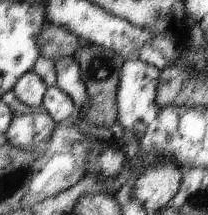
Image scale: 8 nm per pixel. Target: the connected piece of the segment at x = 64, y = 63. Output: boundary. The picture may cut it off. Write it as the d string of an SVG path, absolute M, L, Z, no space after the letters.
M74 56L61 57L54 62L56 69L56 87L74 99L75 106L80 109L89 101L86 85L83 83L79 63Z

